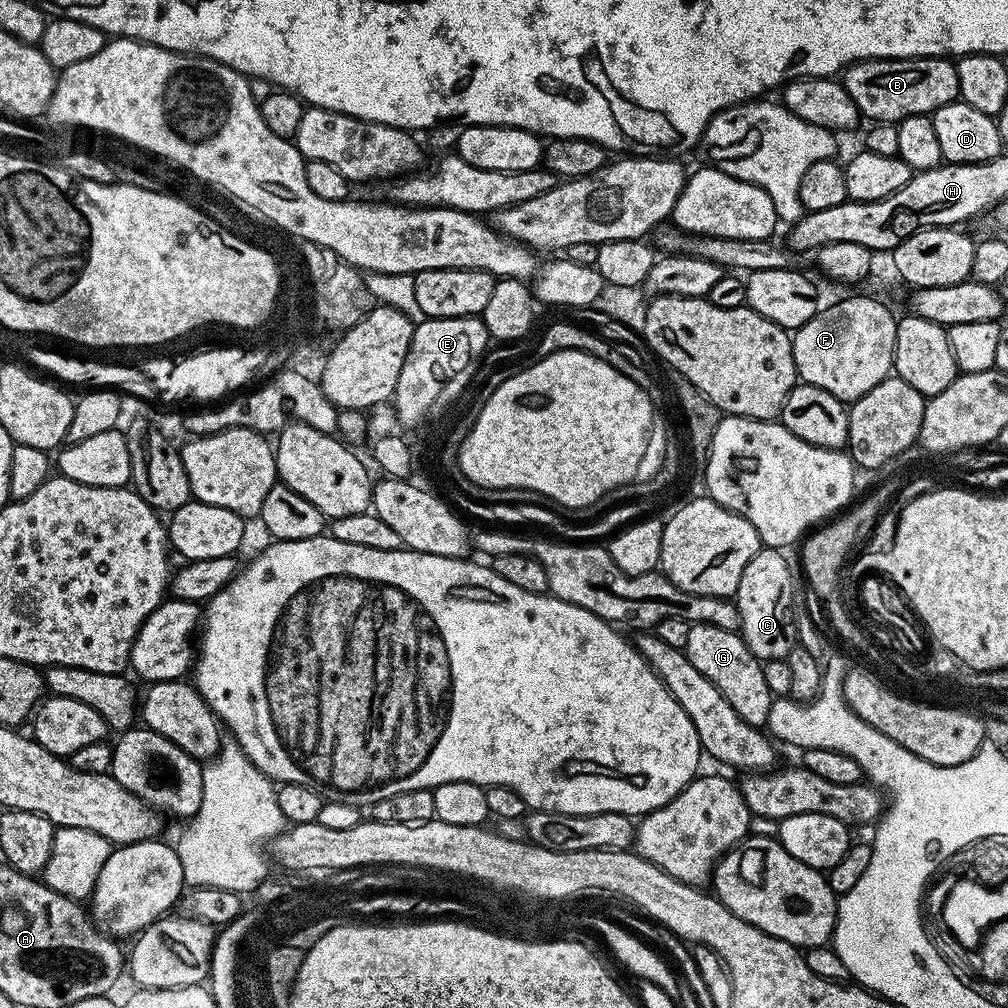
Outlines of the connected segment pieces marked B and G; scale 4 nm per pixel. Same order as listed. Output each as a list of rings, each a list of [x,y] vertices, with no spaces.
[[[915,56],[909,60],[857,60],[842,72],[842,83],[861,117],[881,124],[896,124],[908,116],[927,116],[960,99],[958,70],[951,59],[942,56]]]
[[[693,624],[690,638],[686,638],[683,650],[690,662],[694,662],[694,667],[706,674],[706,678],[710,678],[714,686],[718,686],[722,698],[726,698],[726,702],[730,702],[730,706],[738,710],[742,719],[755,728],[767,725],[774,697],[770,686],[766,686],[763,663],[749,650],[739,632],[722,630],[709,624]]]

